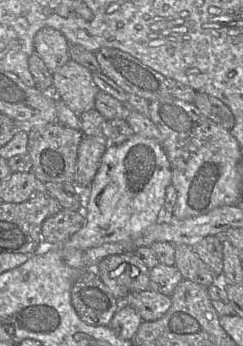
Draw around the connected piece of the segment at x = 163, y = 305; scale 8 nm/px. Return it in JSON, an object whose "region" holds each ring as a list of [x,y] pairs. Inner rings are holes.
{"region":[[[150,289],[131,293],[120,301],[134,308],[143,321],[155,321],[161,318],[171,306],[171,296]]]}

